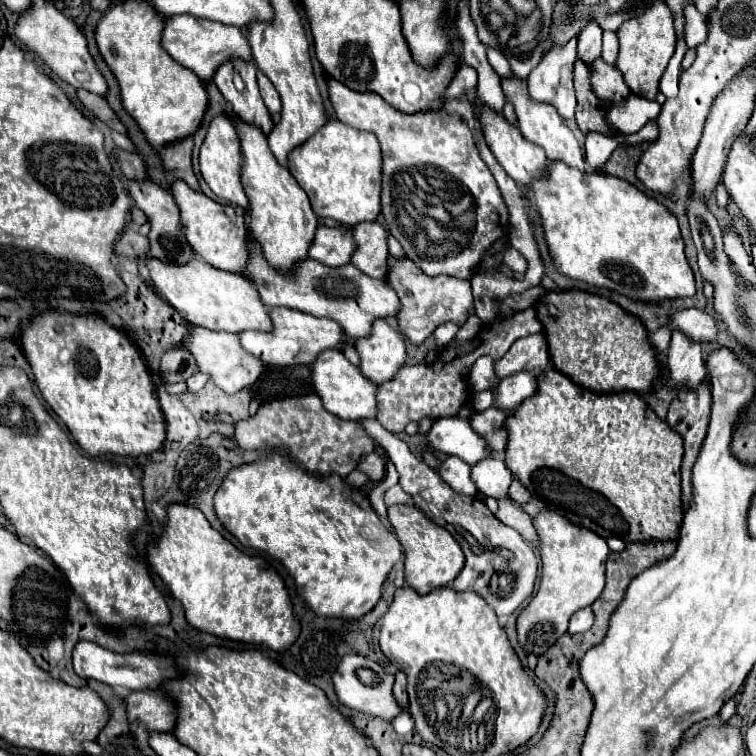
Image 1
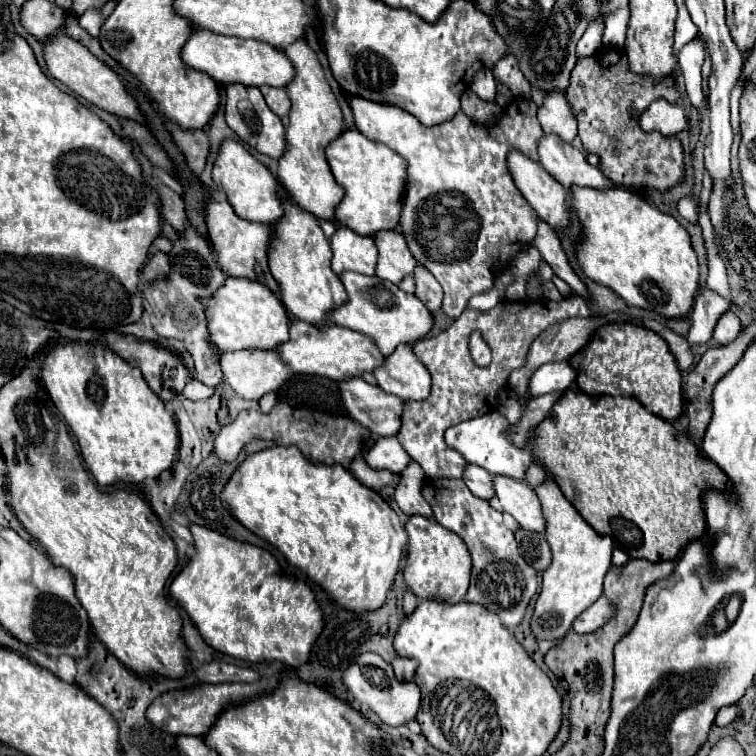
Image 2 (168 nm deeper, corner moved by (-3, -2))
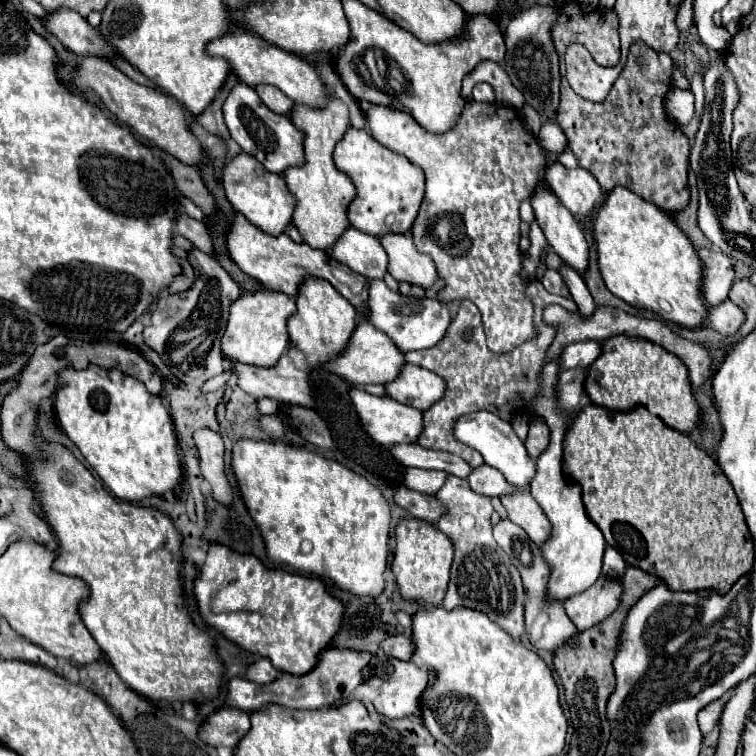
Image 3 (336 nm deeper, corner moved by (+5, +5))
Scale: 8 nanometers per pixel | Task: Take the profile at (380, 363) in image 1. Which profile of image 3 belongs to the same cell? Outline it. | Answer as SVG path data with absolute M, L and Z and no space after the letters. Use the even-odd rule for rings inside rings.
M405 362L401 376L385 384L385 390L387 396L391 396L393 400L409 404L417 410L427 410L433 402L437 402L443 396L445 382L437 374Z

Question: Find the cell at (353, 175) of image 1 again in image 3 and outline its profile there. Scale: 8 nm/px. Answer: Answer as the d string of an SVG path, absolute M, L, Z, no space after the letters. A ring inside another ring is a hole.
M349 128L345 132L345 136L337 142L337 148L333 150L333 162L353 180L357 188L357 196L351 200L347 212L349 224L353 228L359 228L361 232L377 238L387 232L403 234L411 228L425 190L423 172L415 164L411 164L397 152L385 150L363 128Z

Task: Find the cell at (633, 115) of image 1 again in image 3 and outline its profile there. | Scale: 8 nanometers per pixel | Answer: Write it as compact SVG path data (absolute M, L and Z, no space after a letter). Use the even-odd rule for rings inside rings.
M671 88L667 98L665 98L665 110L667 110L667 116L675 124L687 126L693 118L693 94L691 94L691 90Z

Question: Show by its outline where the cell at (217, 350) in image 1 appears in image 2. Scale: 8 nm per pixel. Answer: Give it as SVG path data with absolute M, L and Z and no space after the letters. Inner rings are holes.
M229 351L221 353L219 365L223 371L223 379L231 385L231 389L243 399L259 401L265 393L279 391L291 377L291 369L283 363L283 359L273 351Z

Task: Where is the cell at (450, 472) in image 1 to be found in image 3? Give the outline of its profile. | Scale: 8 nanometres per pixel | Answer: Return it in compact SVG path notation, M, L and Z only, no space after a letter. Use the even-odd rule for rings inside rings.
M487 464L473 468L473 472L467 476L467 480L469 480L471 488L483 496L501 496L505 492L511 492L511 484L505 480L505 476Z

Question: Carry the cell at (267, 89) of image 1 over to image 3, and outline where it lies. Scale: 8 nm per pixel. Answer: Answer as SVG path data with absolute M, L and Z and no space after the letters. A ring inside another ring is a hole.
M255 86L255 92L259 94L259 98L267 104L267 108L271 108L277 114L289 114L293 100L289 96L285 96L277 86Z

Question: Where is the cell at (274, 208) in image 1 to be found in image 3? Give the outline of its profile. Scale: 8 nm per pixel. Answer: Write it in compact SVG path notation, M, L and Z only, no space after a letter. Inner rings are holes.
M317 276L305 278L301 282L301 288L295 296L295 304L297 312L293 312L293 316L289 316L287 320L289 338L305 354L307 362L311 366L317 366L323 360L339 354L359 322L353 304L349 304L349 300L345 300L327 280L321 280Z

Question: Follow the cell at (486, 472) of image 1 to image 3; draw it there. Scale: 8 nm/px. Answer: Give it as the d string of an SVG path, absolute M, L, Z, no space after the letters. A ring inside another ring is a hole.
M513 488L513 492L501 496L501 502L507 510L507 518L521 526L537 546L551 536L551 524L547 516L527 488Z

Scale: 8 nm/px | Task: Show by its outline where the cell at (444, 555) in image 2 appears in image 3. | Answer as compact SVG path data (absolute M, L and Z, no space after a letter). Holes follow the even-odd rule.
M405 518L399 522L395 532L395 554L391 570L397 578L397 586L403 598L423 600L429 606L441 606L445 598L449 572L453 562L453 542L441 530L437 530L427 520Z

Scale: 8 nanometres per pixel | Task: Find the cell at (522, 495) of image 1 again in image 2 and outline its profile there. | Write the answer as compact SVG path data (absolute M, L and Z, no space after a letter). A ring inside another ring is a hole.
M531 463L531 465L527 467L525 481L527 481L531 487L537 487L539 483L543 483L545 477L547 477L547 473L545 473L545 469L541 467L541 463Z

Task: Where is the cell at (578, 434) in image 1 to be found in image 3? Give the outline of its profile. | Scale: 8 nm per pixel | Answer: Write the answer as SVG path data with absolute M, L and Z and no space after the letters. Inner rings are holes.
M589 404L585 408L581 408L575 416L573 422L569 424L565 438L563 438L563 474L567 476L567 480L575 482L581 486L583 490L583 502L587 508L587 514L591 516L591 520L599 526L599 530L603 532L607 544L611 544L613 548L617 548L621 552L621 556L625 558L627 564L637 566L649 574L655 574L657 578L665 580L665 584L671 590L701 590L701 588L713 588L717 592L727 592L741 576L749 574L753 568L753 560L755 560L755 550L753 550L753 538L749 528L745 528L745 516L741 510L741 504L733 492L733 486L729 484L727 476L721 472L719 464L707 454L703 452L699 446L695 446L695 442L683 434L677 432L673 428L669 428L661 418L657 418L655 414L651 414L645 406L635 406L627 412L619 412L619 410L609 410L609 408L601 408L597 404Z

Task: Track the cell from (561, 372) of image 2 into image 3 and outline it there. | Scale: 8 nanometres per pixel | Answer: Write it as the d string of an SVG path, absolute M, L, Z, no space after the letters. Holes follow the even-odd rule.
M587 340L587 342L575 342L565 346L565 350L561 352L561 360L559 360L559 370L565 372L569 368L587 368L589 364L595 362L595 358L601 354L601 344L595 340Z

